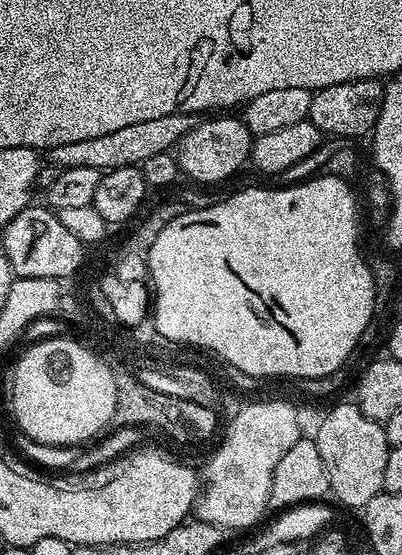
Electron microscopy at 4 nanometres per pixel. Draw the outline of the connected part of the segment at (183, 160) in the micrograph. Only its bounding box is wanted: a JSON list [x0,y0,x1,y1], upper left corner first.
[174,114,253,184]

